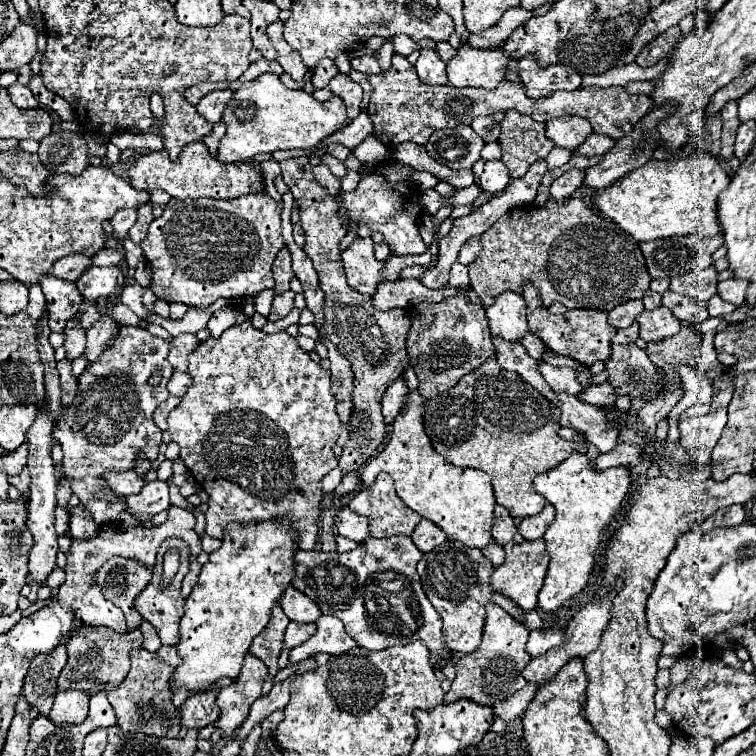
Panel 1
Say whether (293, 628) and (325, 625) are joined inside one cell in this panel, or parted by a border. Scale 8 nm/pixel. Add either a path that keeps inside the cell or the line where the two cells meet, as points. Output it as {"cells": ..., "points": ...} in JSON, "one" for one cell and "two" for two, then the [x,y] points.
{"cells":"two","points":[[289,651],[314,636],[316,633],[316,623]]}

